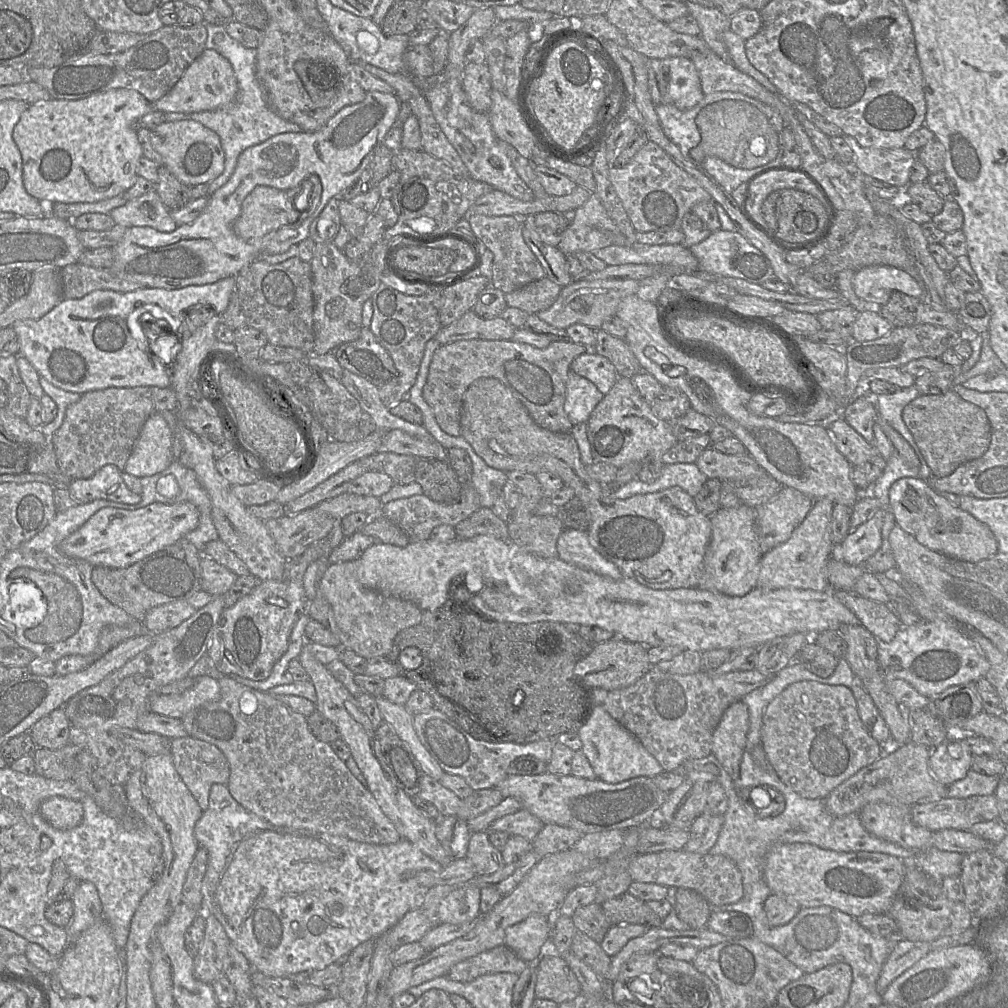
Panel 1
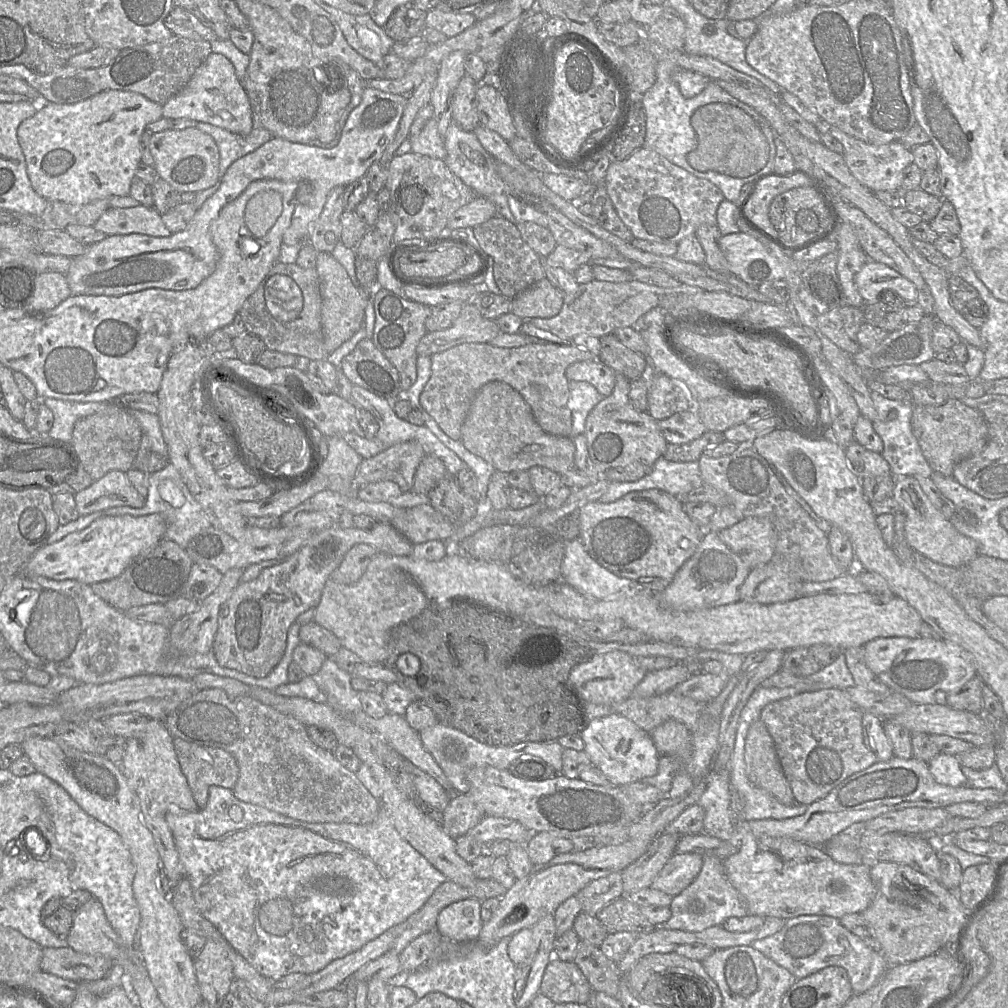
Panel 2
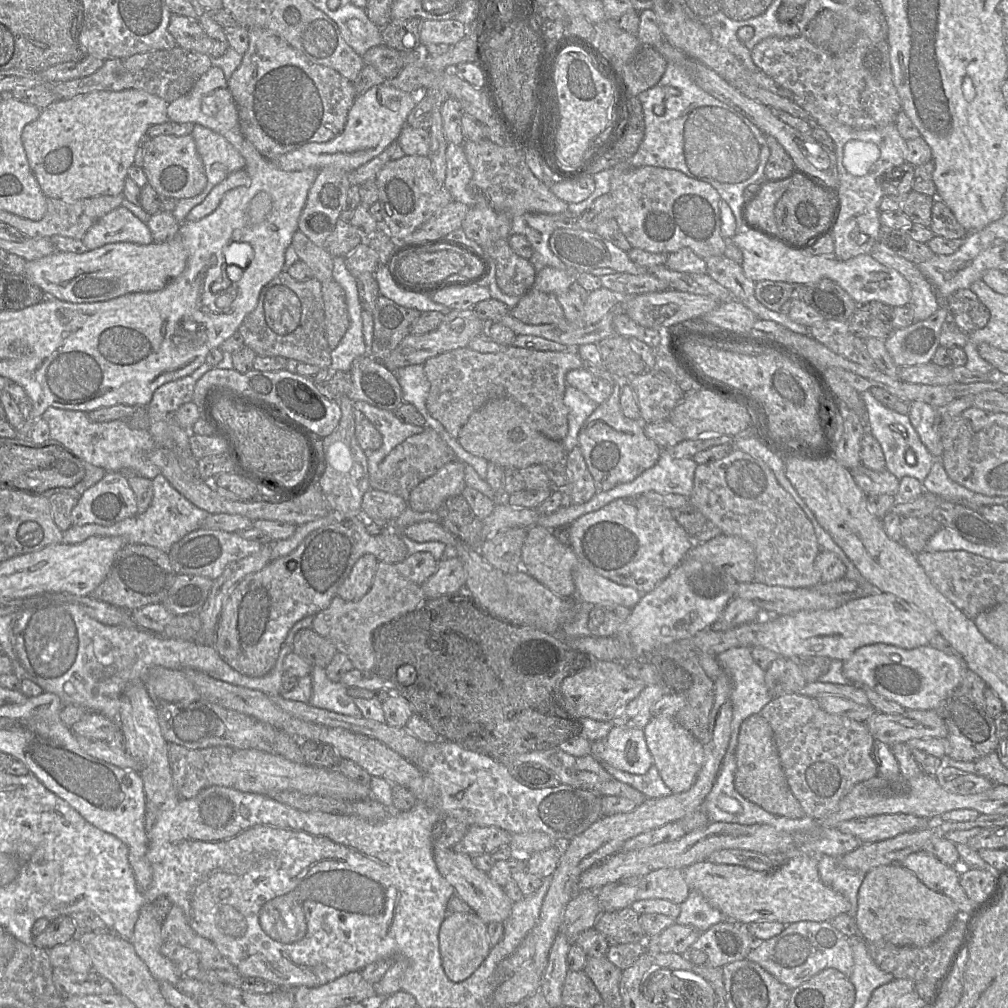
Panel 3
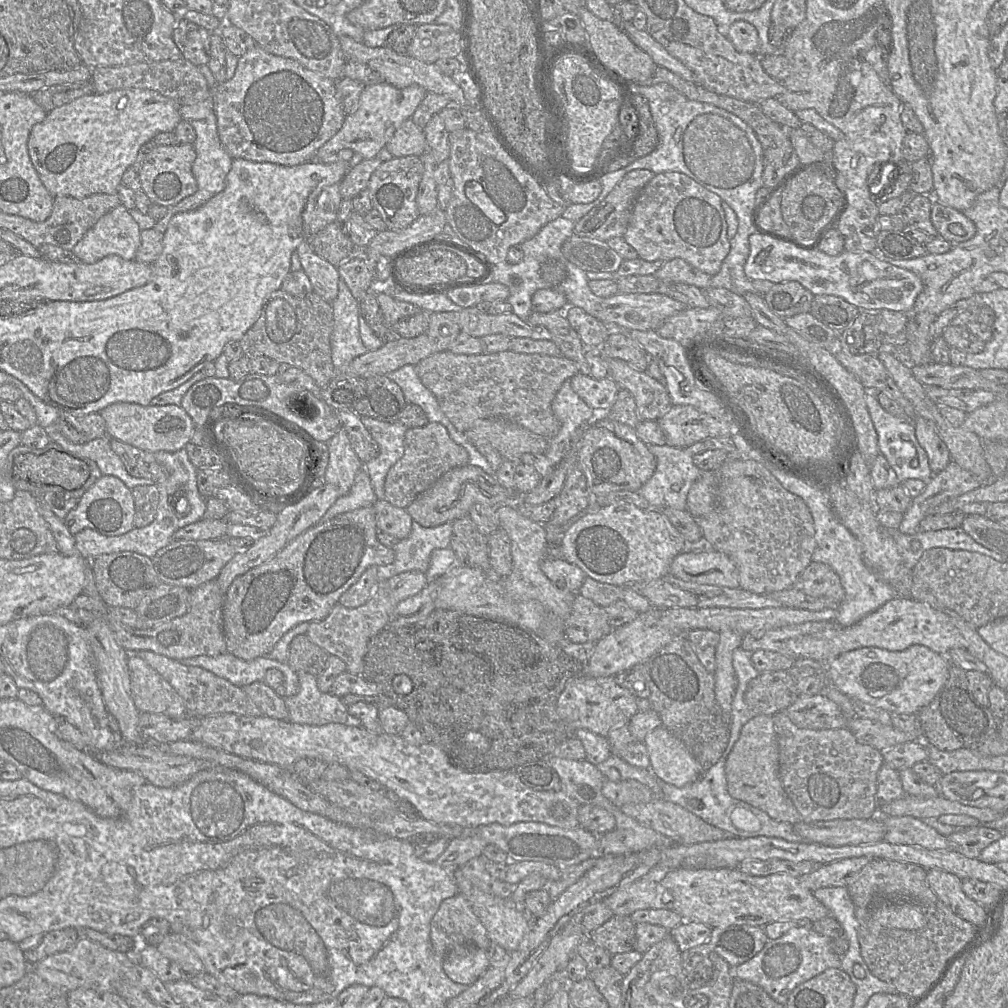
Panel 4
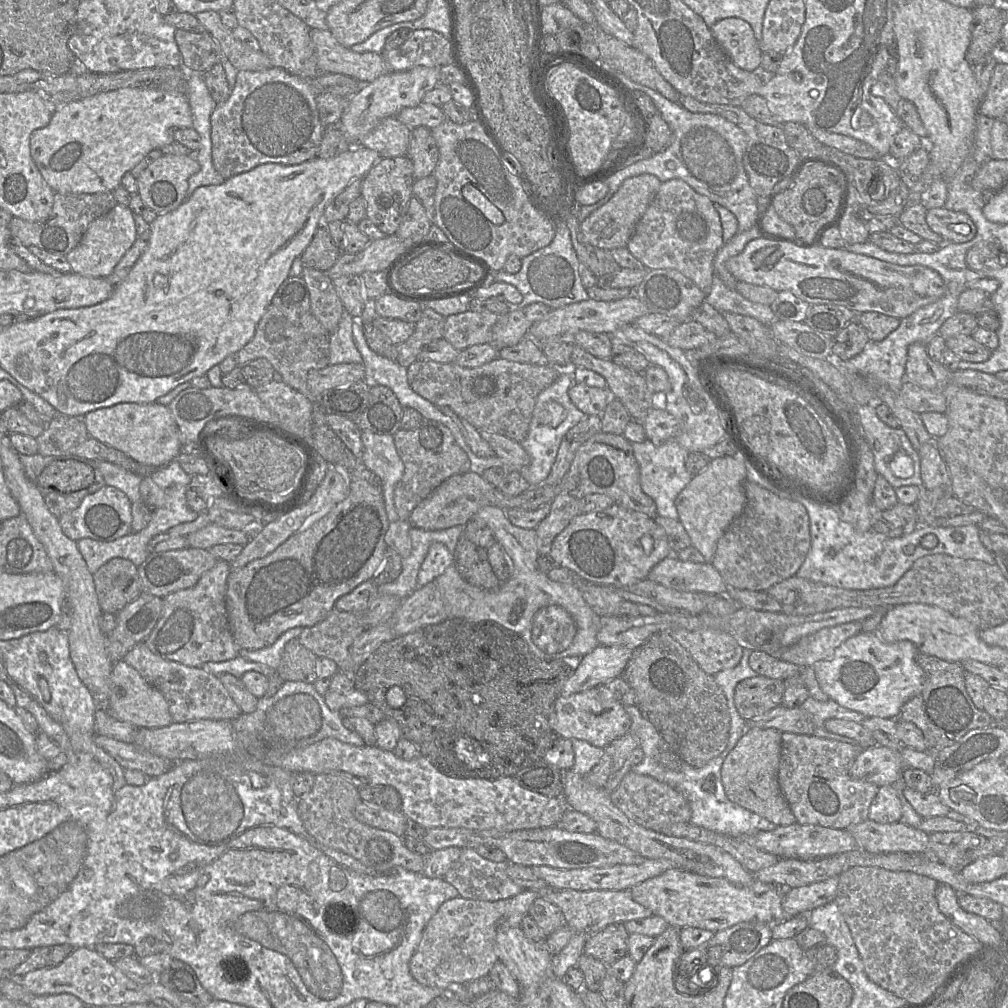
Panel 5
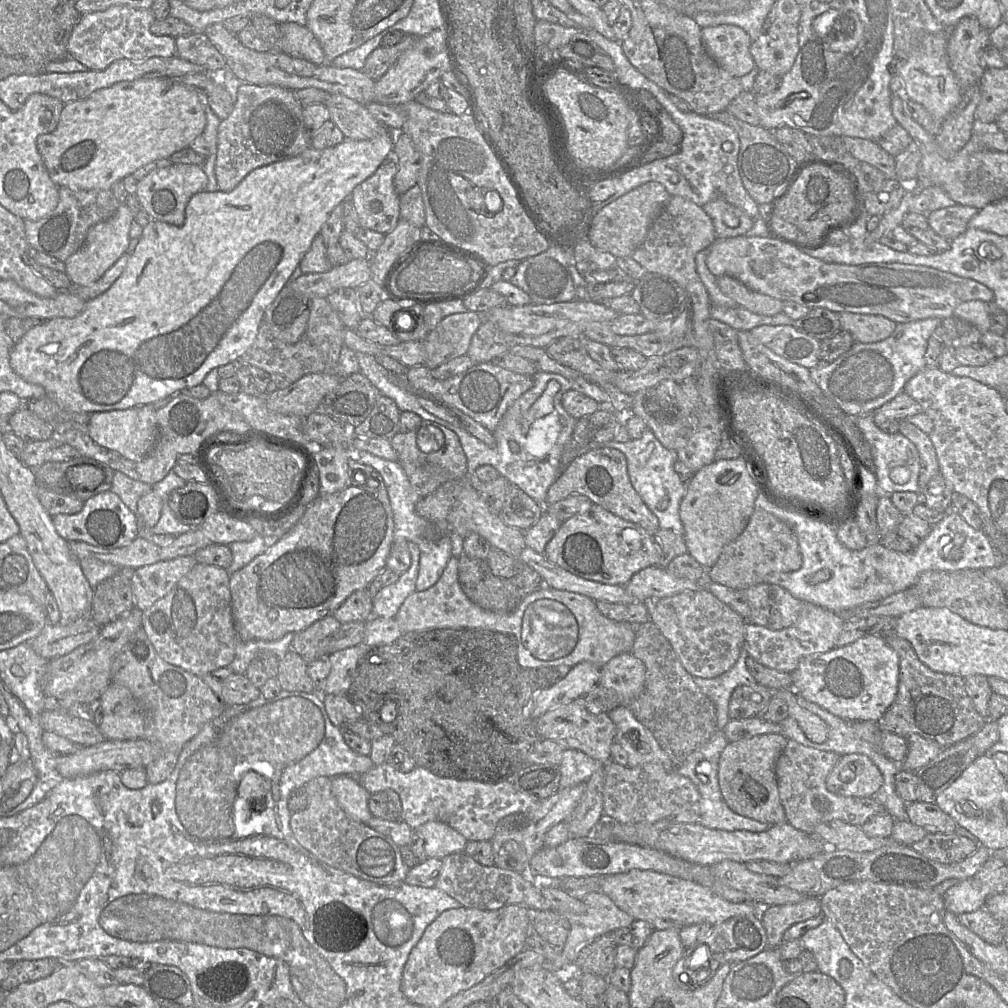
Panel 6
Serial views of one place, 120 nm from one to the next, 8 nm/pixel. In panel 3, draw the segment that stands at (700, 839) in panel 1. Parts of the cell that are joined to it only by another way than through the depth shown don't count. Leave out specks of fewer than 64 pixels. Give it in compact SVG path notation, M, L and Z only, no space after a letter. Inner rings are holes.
M662 868L641 877L635 900L664 899L679 905L690 891L683 869Z

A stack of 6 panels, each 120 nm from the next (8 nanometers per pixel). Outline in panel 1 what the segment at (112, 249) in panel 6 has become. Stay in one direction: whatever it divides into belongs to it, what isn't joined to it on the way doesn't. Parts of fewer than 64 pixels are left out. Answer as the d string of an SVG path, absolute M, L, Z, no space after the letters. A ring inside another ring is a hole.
M155 188L137 199L127 201L124 205L113 209L109 215L115 224L126 228L151 227L160 232L170 233L178 226Z

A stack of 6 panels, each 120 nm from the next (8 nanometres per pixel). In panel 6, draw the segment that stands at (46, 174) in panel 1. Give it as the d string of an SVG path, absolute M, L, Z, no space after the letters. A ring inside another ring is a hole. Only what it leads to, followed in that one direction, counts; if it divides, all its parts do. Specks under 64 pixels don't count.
M169 77L136 79L118 82L110 87L98 89L82 100L64 103L56 129L51 133L39 135L36 139L36 145L51 179L58 186L79 190L108 190L111 189L115 182L133 174L138 168L147 163L163 158L169 158L173 153L189 147L191 142L197 136L203 134L206 122L206 113L196 90L188 88Z

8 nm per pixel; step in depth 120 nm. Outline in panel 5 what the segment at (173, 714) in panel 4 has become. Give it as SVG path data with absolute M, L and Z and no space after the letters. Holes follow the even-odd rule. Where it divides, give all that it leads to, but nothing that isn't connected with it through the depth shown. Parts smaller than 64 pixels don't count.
M123 659L116 662L112 670L108 710L115 719L130 723L139 729L161 728L172 723L168 703L163 694Z

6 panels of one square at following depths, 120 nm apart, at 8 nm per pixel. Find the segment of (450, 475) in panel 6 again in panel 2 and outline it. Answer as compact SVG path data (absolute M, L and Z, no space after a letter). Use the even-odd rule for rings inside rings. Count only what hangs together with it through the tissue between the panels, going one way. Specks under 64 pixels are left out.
M408 441L395 444L371 458L363 459L354 477L355 496L362 486L379 481L395 482L402 492L412 491L414 475L425 455L426 453L420 443Z

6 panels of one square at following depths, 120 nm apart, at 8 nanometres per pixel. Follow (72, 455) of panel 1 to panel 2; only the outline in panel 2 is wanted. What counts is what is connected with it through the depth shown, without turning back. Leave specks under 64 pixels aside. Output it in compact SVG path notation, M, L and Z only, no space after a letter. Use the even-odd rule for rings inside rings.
M124 410L114 414L98 412L78 420L70 444L84 470L97 481L112 470L126 473L132 469L141 440L139 423Z

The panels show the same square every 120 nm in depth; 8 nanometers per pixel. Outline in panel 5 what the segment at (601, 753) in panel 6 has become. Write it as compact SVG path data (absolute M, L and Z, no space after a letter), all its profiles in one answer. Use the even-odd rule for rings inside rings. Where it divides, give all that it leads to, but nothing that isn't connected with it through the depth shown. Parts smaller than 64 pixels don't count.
M598 686L569 696L559 695L549 715L549 726L559 737L580 739L604 749L629 731L630 717L625 706L604 687Z

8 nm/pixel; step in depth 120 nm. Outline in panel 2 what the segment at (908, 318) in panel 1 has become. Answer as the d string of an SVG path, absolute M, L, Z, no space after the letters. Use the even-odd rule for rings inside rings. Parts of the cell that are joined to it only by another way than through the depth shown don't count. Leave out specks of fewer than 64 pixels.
M885 290L874 303L867 303L862 308L864 322L888 333L899 330L905 326L906 307L907 303L896 292Z

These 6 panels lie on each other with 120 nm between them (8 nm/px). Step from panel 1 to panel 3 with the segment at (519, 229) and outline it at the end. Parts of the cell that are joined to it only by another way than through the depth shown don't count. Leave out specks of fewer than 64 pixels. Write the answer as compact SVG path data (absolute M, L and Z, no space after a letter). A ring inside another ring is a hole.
M499 239L489 247L480 247L490 260L494 260L496 264L496 280L501 291L510 296L523 296L534 285L537 271L531 264L529 259L518 256L511 249L508 239Z

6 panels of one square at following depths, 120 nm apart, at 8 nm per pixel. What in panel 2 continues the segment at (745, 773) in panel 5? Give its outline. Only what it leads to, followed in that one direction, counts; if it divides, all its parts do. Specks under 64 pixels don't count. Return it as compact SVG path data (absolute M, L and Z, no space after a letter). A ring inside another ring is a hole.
M760 719L749 727L744 761L746 775L755 786L766 790L784 805L797 803L777 756L774 741Z

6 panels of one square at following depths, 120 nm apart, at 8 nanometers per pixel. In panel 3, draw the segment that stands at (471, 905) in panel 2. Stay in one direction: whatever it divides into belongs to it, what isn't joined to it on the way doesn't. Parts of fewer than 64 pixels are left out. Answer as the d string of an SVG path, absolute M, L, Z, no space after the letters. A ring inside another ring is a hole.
M473 911L447 913L439 929L439 949L447 977L453 982L466 980L478 969L491 949L487 924Z

